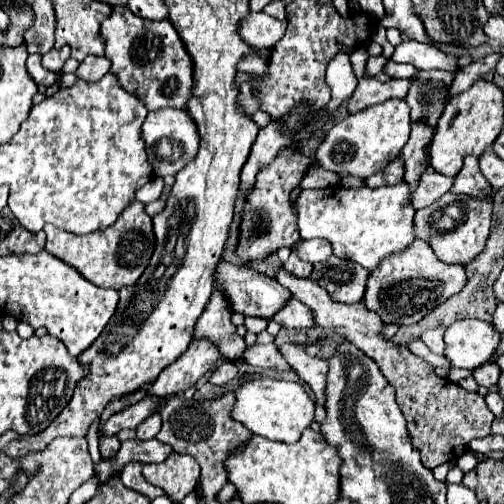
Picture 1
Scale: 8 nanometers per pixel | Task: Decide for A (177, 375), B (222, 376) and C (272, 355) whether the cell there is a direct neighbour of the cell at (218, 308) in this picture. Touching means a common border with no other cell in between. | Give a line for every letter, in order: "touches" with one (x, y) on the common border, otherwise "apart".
A: touches (211, 344)
B: touches (228, 360)
C: touches (243, 354)

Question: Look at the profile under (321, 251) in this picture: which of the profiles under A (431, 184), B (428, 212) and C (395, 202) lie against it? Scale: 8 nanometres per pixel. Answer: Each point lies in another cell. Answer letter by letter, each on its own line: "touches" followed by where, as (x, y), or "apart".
A: apart
B: apart
C: touches (320, 238)

